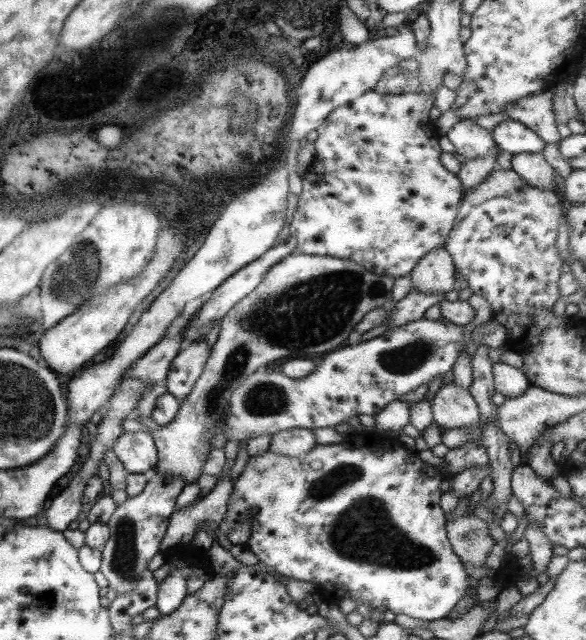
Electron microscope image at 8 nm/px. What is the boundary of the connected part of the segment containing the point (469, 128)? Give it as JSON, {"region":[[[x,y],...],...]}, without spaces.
{"region":[[[468,119],[458,120],[445,136],[454,146],[454,151],[464,155],[466,160],[491,154],[494,148],[498,148],[490,131],[481,128],[474,121]]]}

